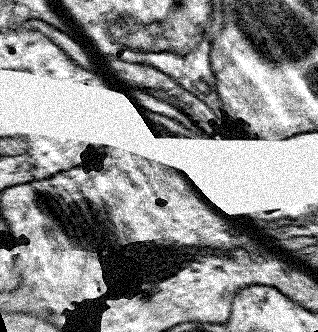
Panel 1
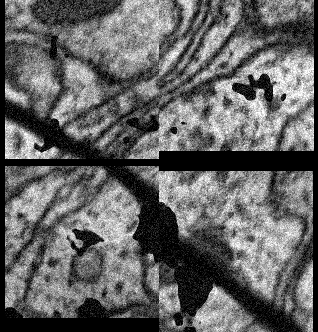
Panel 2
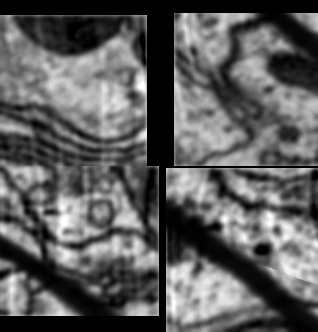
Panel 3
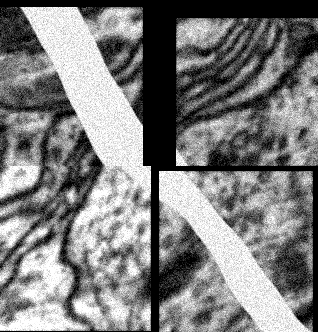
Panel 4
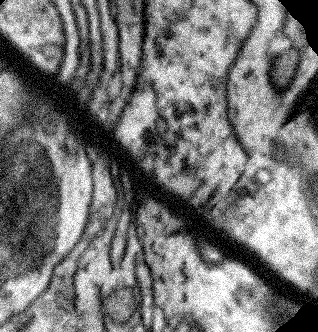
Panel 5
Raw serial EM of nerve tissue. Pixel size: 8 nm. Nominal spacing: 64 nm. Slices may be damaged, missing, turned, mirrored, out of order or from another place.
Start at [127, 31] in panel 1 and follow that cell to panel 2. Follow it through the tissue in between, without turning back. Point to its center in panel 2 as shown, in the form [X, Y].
[32, 70]

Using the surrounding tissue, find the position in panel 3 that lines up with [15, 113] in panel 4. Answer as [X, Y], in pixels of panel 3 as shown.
[125, 195]

